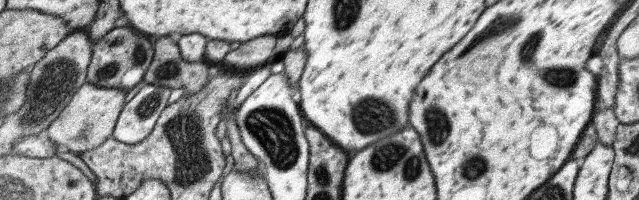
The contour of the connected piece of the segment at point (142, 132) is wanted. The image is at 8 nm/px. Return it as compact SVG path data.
M145 84L123 106L112 137L127 145L143 141L155 128L161 112L168 106L171 89Z

